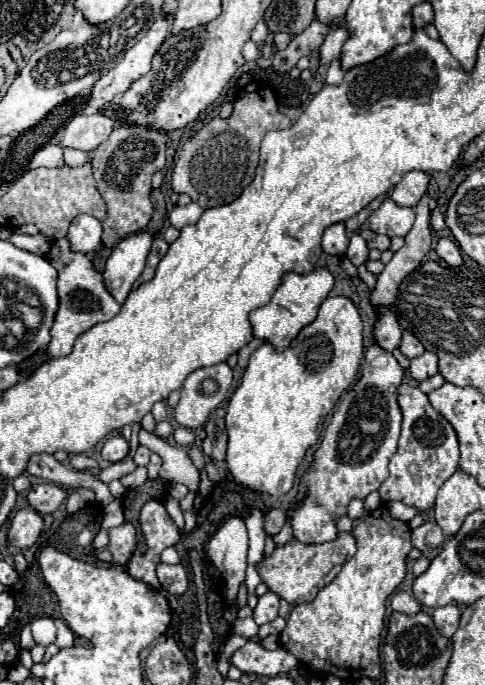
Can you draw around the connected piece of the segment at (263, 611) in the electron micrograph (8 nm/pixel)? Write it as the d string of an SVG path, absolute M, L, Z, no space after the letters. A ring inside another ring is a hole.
M268 592L268 594L260 596L258 606L254 608L254 614L252 614L254 622L258 626L262 626L262 624L268 624L268 622L276 620L278 618L278 602L280 602L280 598L274 592Z

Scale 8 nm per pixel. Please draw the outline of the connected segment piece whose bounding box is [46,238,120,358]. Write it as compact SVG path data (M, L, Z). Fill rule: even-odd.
M68 238L52 240L52 246L50 246L50 252L48 252L46 260L58 270L58 300L60 300L60 306L58 306L58 312L56 312L52 330L50 330L52 340L46 348L46 352L48 352L50 358L60 358L60 356L68 356L72 352L74 340L82 332L86 332L88 328L92 328L100 322L112 320L118 314L120 304L106 290L104 278L94 268L92 260L86 254L74 252L70 248Z

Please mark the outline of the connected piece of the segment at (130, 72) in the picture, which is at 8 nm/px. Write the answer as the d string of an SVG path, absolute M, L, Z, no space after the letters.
M160 14L158 20L146 32L146 36L126 52L124 60L112 70L108 70L108 74L104 74L94 84L94 88L90 90L90 100L96 96L104 96L104 102L112 102L120 94L124 94L134 80L138 80L150 70L150 62L160 44L164 42L164 38L168 36L168 30L170 22Z

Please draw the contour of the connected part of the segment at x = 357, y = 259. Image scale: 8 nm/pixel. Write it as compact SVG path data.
M354 234L350 238L350 246L346 250L346 256L350 258L350 262L354 266L362 266L362 264L368 262L368 246L366 246L366 242L360 234Z

